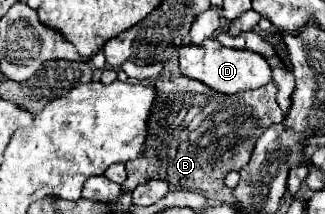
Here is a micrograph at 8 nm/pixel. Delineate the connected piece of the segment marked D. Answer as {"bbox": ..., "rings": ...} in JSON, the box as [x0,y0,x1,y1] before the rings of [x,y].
{"bbox":[180,38,272,94],"rings":[[[208,38],[202,44],[188,44],[180,50],[180,72],[188,78],[200,80],[216,92],[236,94],[240,90],[256,90],[272,80],[272,70],[264,56],[258,56],[250,50],[234,50],[218,44],[216,38]]]}

